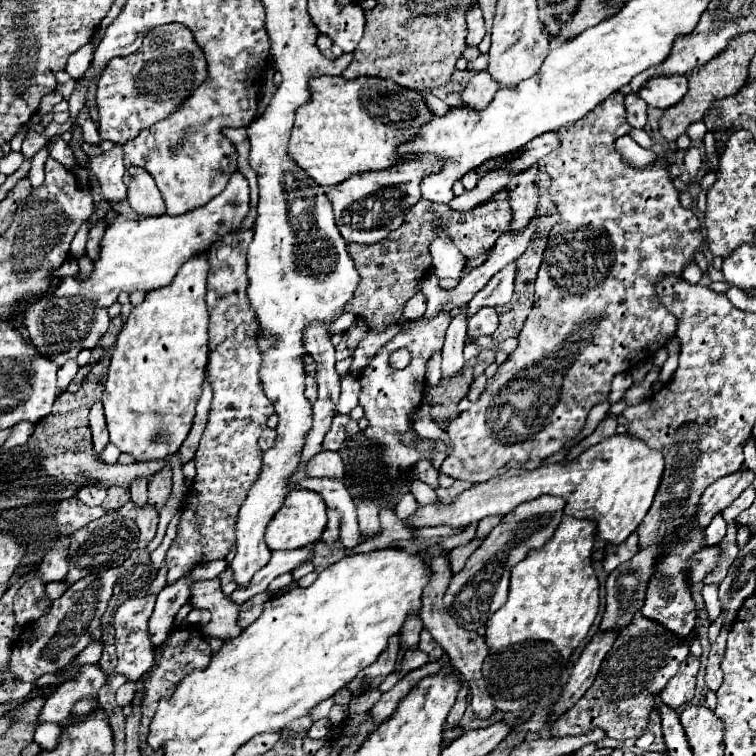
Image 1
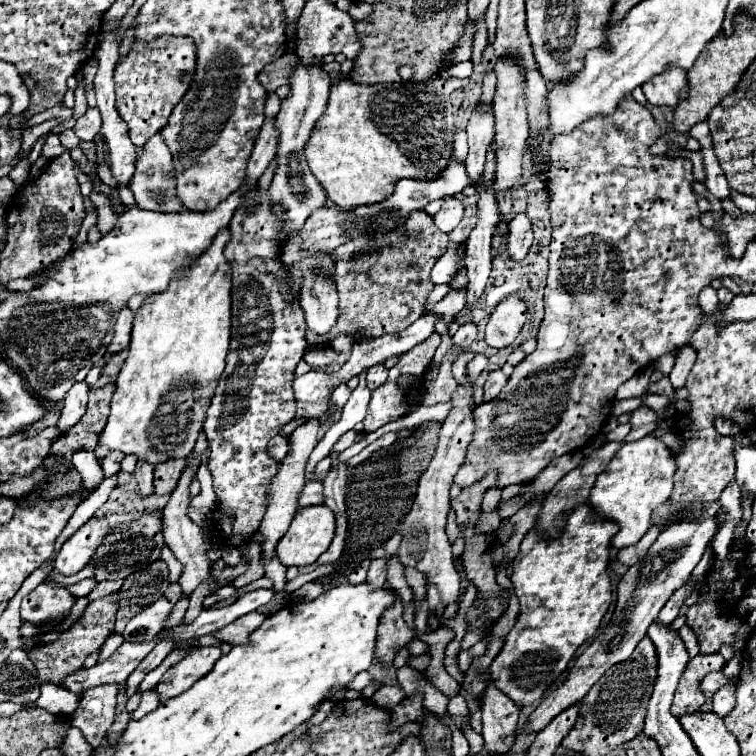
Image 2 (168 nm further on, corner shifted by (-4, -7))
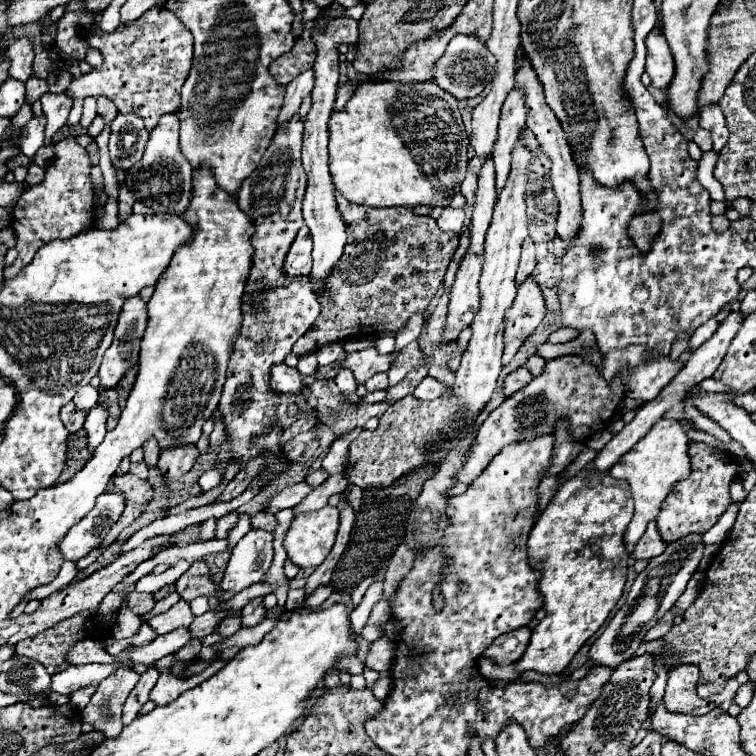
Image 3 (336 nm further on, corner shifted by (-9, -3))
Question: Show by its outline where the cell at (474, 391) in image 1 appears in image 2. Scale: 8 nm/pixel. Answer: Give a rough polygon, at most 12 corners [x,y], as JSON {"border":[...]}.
{"border":[[491,371],[485,381],[485,401],[499,395],[509,377]]}

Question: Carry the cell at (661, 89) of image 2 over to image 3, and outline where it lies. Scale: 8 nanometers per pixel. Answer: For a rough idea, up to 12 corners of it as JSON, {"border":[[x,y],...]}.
{"border":[[664,35],[646,37],[646,73],[666,91],[674,57]]}

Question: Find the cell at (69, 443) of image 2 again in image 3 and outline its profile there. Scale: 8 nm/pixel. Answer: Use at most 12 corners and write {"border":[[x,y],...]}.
{"border":[[114,389],[100,391],[102,405],[108,411],[106,427],[112,430],[120,416]]}

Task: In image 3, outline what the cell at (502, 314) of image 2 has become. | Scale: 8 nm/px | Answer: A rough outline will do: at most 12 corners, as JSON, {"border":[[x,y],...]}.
{"border":[[538,285],[518,287],[504,315],[504,355],[508,365],[546,315]]}

